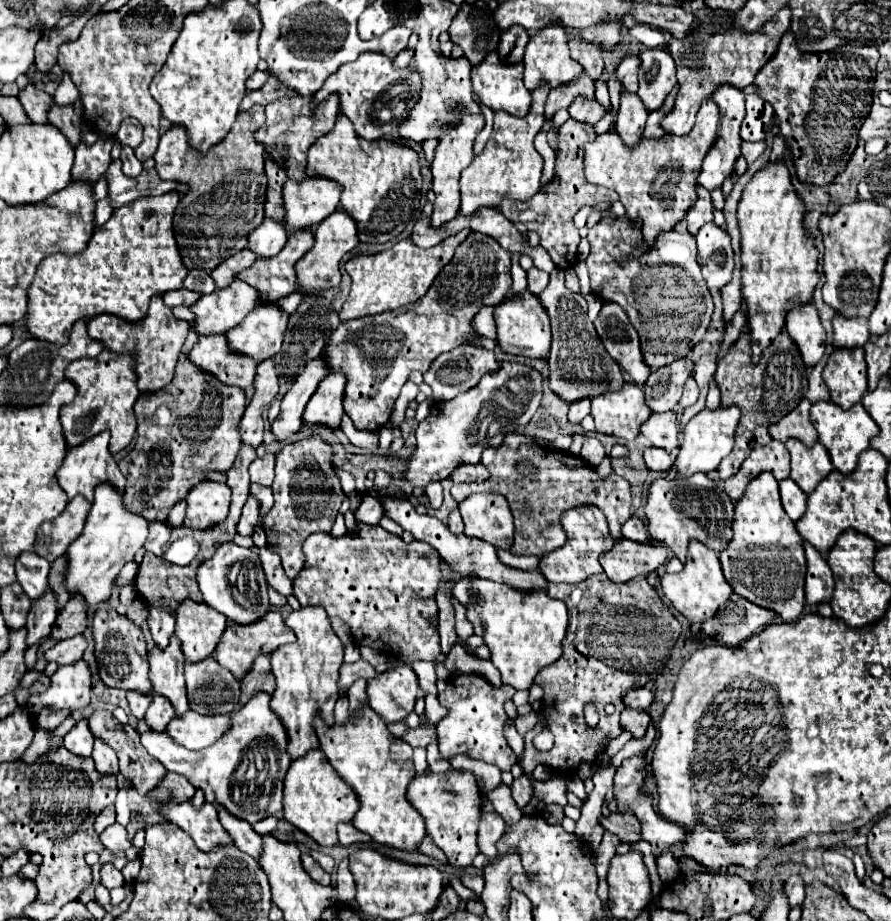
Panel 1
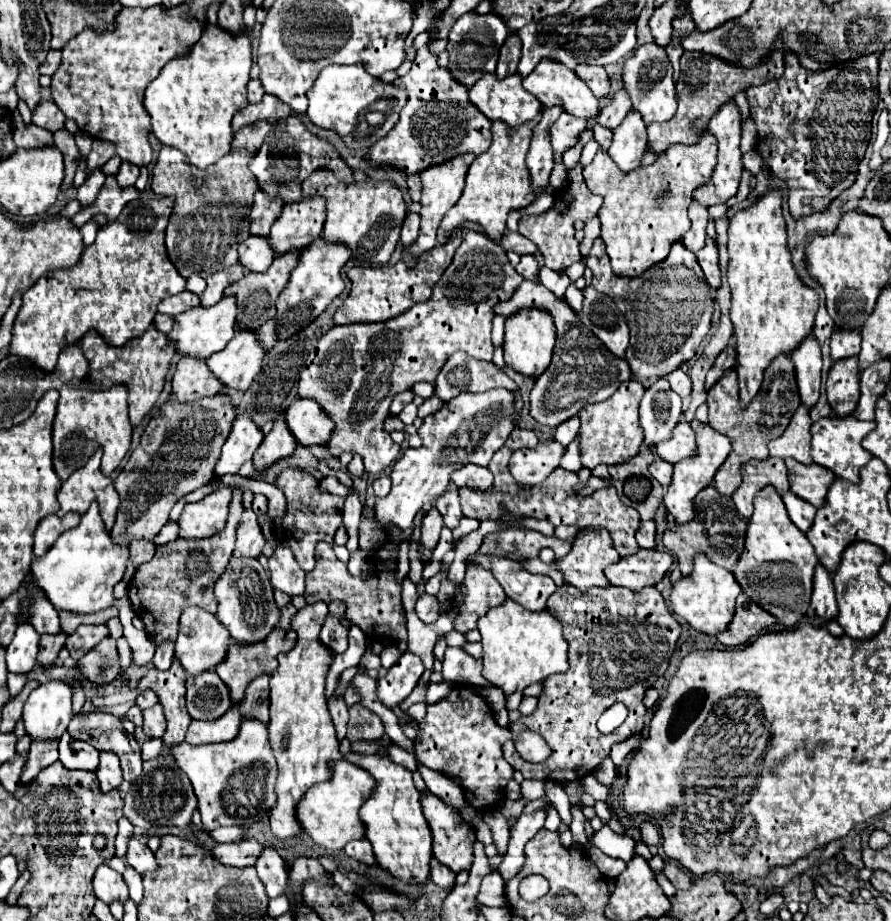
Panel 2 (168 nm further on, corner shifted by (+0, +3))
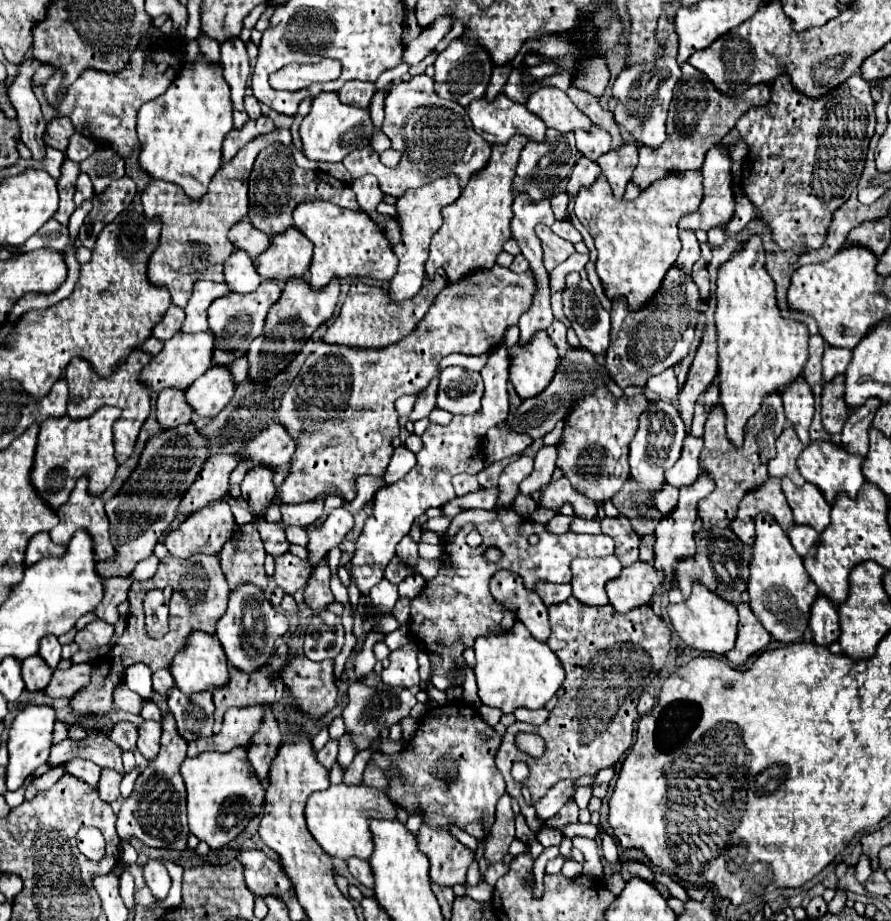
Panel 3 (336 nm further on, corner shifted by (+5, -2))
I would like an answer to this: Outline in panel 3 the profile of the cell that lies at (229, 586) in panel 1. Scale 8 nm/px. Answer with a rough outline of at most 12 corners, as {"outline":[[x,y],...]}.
{"outline":[[251,583],[229,593],[215,635],[231,665],[265,665],[289,621]]}

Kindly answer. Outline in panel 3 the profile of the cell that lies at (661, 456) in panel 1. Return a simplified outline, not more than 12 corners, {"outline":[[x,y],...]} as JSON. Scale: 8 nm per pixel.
{"outline":[[669,483],[657,491],[655,503],[661,515],[677,505],[677,487]]}

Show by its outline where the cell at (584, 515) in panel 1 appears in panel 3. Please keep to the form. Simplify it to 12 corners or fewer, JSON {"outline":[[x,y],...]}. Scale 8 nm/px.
{"outline":[[613,557],[575,559],[573,597],[607,605],[605,583],[619,577]]}

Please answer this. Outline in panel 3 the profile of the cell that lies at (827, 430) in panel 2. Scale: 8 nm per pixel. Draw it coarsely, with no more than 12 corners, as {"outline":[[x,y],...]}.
{"outline":[[811,441],[797,459],[829,503],[865,483],[863,455]]}

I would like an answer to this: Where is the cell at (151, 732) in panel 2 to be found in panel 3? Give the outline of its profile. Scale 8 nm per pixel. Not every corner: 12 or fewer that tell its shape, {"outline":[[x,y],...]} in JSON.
{"outline":[[143,721],[137,749],[145,759],[159,753],[161,723]]}

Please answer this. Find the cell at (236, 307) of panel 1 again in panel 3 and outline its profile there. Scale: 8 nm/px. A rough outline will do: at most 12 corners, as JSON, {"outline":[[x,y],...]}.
{"outline":[[177,331],[143,369],[151,391],[187,389],[213,365],[213,333]]}

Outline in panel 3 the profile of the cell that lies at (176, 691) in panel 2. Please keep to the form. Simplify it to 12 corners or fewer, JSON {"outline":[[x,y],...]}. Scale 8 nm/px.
{"outline":[[171,711],[157,759],[121,801],[117,833],[149,847],[187,847],[187,743]]}

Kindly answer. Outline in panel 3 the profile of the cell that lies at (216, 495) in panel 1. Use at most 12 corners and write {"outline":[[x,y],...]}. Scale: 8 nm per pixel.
{"outline":[[213,503],[165,537],[175,557],[219,553],[233,535],[229,503]]}

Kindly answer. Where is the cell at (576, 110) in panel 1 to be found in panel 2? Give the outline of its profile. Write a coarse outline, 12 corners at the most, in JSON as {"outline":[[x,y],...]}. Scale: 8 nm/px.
{"outline":[[560,118],[550,128],[556,158],[576,146],[586,118]]}

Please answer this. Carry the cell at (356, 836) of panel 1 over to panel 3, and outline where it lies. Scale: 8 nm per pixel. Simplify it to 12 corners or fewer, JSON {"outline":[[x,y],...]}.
{"outline":[[351,857],[349,873],[365,887],[373,887],[369,861]]}

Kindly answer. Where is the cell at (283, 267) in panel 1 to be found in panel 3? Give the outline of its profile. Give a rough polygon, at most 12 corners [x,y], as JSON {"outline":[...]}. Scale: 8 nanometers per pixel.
{"outline":[[275,279],[209,307],[213,363],[229,365],[263,333]]}

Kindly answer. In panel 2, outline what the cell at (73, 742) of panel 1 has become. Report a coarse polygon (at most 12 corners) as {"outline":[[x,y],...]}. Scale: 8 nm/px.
{"outline":[[68,734],[60,738],[60,762],[68,770],[94,772],[98,750]]}

